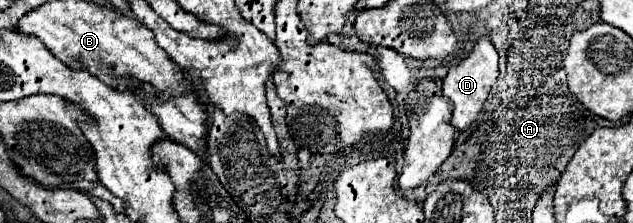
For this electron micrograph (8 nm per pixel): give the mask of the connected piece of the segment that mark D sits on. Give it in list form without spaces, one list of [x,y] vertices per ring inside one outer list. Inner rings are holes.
[[[479,38],[479,42],[475,44],[473,52],[457,66],[451,66],[447,76],[443,78],[443,96],[447,96],[453,102],[453,118],[451,118],[451,126],[457,128],[459,132],[469,128],[479,112],[483,110],[483,104],[491,92],[493,82],[499,76],[499,66],[497,66],[497,50],[491,44],[489,38]]]

